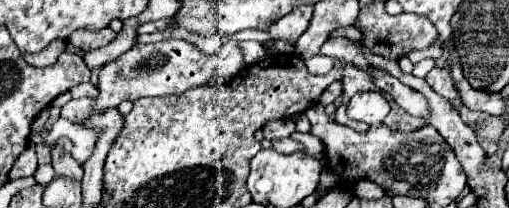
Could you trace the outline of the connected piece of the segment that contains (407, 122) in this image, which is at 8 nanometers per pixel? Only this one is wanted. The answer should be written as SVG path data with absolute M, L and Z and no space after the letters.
M385 94L385 100L391 104L391 112L387 114L387 118L385 118L385 126L387 128L391 128L393 132L395 130L403 130L403 132L413 132L413 130L417 130L417 128L423 128L425 126L425 120L421 120L421 118L415 118L415 116L411 116L411 114L407 114L399 104L395 104L395 100L389 96L389 94Z

